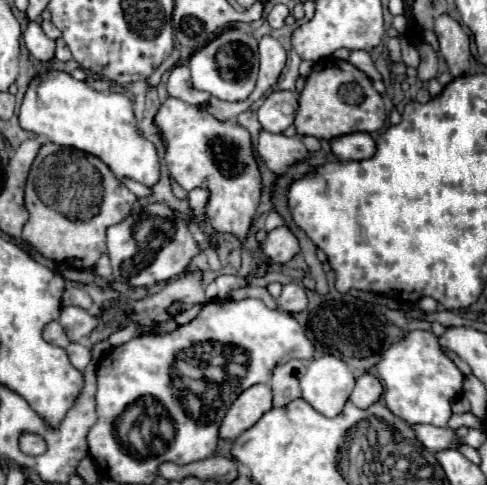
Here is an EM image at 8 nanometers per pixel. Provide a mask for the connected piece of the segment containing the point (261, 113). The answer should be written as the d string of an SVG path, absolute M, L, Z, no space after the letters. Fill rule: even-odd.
M276 90L272 92L258 110L258 120L268 132L284 132L296 116L298 110L298 92L296 90Z

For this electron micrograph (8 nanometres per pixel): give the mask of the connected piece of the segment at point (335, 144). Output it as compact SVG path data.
M354 132L348 136L336 136L336 140L330 140L330 150L340 160L364 160L374 156L376 142L366 132Z

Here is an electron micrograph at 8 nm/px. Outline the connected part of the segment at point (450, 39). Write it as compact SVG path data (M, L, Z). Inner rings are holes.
M442 14L436 18L434 28L438 42L440 42L440 54L446 58L446 64L450 68L450 74L454 78L466 74L470 66L470 38L462 30L462 26L450 18L448 14Z

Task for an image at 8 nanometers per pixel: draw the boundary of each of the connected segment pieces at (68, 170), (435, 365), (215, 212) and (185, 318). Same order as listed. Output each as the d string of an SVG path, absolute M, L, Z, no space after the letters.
M44 142L32 164L32 172L26 184L26 210L30 220L22 230L22 240L48 260L70 264L70 268L76 270L92 270L98 258L106 252L106 228L124 220L124 216L132 212L134 204L136 196L112 174L112 170L100 158L74 148L58 146L54 142Z
M412 330L400 344L392 344L376 364L382 378L386 406L400 416L406 424L432 424L446 426L452 416L452 402L462 394L464 374L442 352L438 338L426 330Z
M168 98L154 120L156 128L160 130L164 144L166 144L166 156L164 162L168 166L170 178L178 182L184 190L194 190L198 186L206 186L210 190L210 222L212 226L222 234L222 236L236 236L240 242L246 240L248 230L252 226L252 218L256 214L260 194L262 194L262 184L260 184L260 172L256 166L256 160L252 156L250 148L250 134L246 128L238 126L236 122L220 122L214 116L206 112L206 108L192 106L188 102L182 102L178 98Z
M196 304L196 306L193 306L189 310L184 311L184 313L180 313L172 319L179 325L185 325L191 322L196 316L199 314L199 312L202 310L202 304Z

